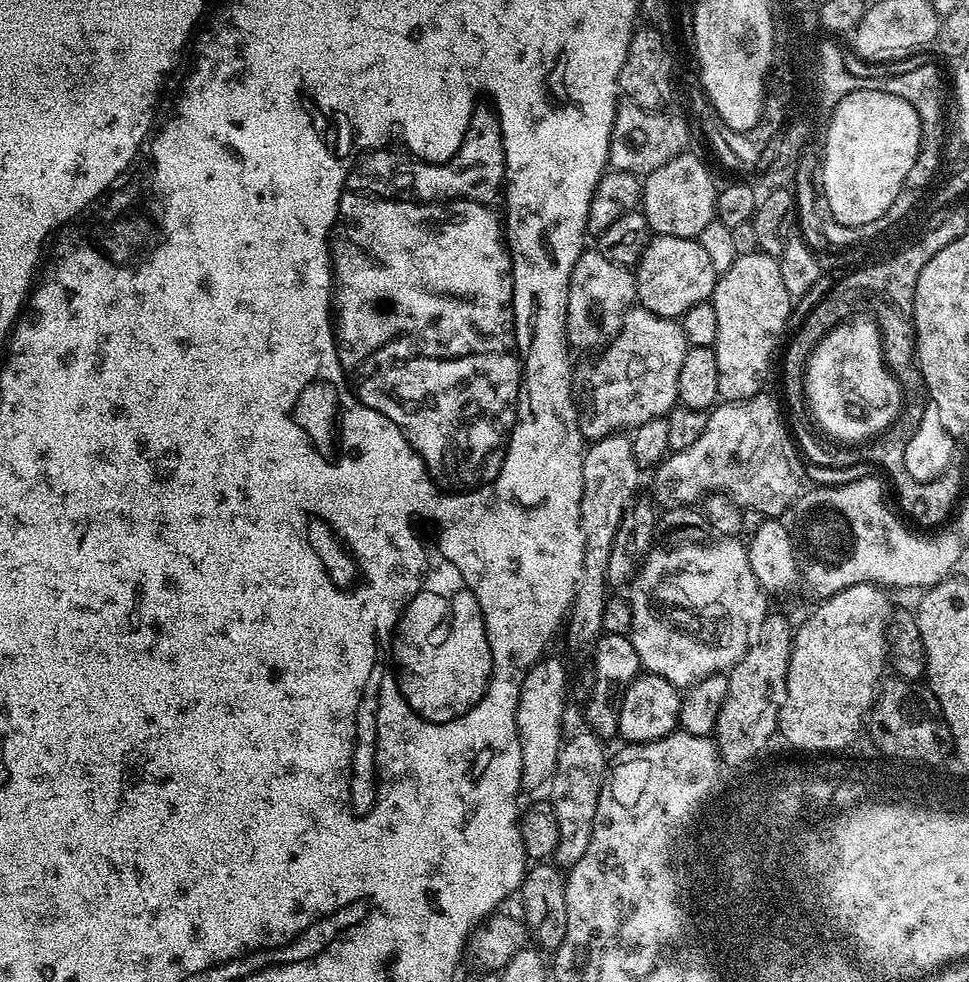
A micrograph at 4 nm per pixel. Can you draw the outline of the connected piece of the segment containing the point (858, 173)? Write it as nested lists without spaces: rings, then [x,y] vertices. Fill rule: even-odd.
[[[854,90],[847,94],[838,102],[838,106],[833,110],[833,116],[829,120],[828,132],[824,136],[824,149],[820,170],[822,174],[822,196],[829,203],[830,214],[842,226],[856,227],[862,226],[863,223],[872,222],[876,218],[881,218],[886,210],[889,210],[891,203],[898,198],[900,192],[905,191],[908,175],[914,172],[916,168],[916,159],[918,158],[918,150],[920,149],[920,123],[918,122],[918,114],[914,110],[914,106],[910,106],[910,102],[906,102],[902,98],[898,98],[894,94],[886,94],[882,90]]]

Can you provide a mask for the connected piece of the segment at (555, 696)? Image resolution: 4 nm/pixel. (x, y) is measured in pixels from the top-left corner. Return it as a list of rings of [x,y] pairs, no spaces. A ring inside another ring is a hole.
[[[553,654],[545,655],[524,676],[522,690],[518,698],[516,725],[522,746],[521,785],[525,789],[542,789],[556,772],[559,752],[562,745],[560,731],[564,728],[564,695],[570,692],[570,672]]]

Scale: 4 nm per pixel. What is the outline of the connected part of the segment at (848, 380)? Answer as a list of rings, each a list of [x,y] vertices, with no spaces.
[[[875,319],[843,320],[817,342],[804,370],[803,395],[819,431],[836,442],[868,442],[895,423],[902,411],[902,384],[884,360]]]

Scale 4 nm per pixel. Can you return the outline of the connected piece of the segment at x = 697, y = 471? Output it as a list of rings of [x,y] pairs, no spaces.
[[[763,391],[745,400],[717,403],[708,412],[706,430],[702,430],[698,442],[694,442],[694,446],[686,446],[686,450],[672,452],[664,457],[655,469],[651,493],[661,509],[686,508],[703,501],[709,494],[728,496],[741,509],[761,511],[766,518],[783,517],[783,512],[795,505],[805,487],[804,472],[800,469],[802,456],[794,443],[789,425],[784,425],[780,417],[779,406],[768,395],[767,391]]]

